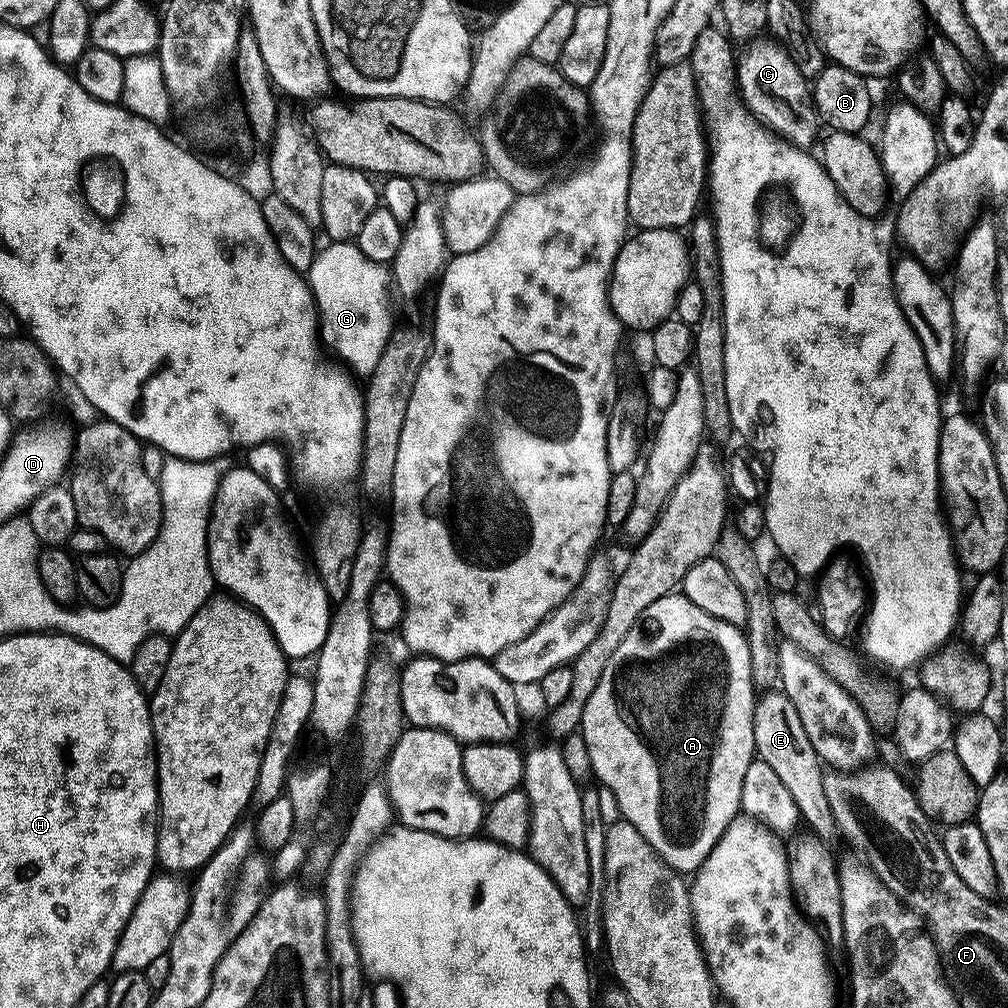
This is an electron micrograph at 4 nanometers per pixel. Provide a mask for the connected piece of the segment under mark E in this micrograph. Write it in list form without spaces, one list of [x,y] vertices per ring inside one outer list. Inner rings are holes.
[[[772,690],[757,699],[754,740],[757,759],[766,762],[770,770],[781,779],[786,790],[789,790],[799,808],[801,821],[804,822],[807,818],[826,818],[829,793],[824,792],[821,761],[810,746],[794,704],[783,691]]]

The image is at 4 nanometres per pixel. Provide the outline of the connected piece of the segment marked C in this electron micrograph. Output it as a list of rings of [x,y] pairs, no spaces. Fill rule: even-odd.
[[[770,38],[754,40],[745,50],[736,64],[736,86],[742,94],[741,101],[769,131],[796,148],[810,149],[818,136],[820,119],[813,105],[807,77],[801,74],[783,48]]]

